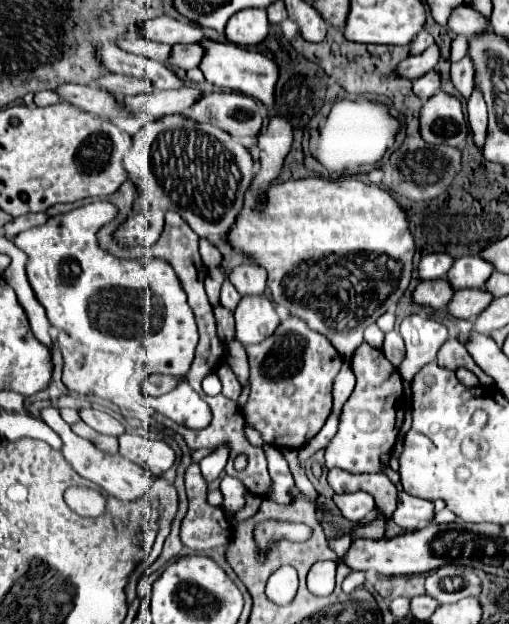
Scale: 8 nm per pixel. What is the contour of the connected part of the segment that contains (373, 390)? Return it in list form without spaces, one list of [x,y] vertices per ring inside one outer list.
[[[363,343],[351,357],[351,369],[357,379],[355,391],[347,399],[339,415],[339,427],[335,437],[325,447],[325,467],[339,467],[349,473],[383,473],[393,483],[399,481],[399,473],[381,461],[393,445],[403,425],[403,385],[399,371],[383,357],[383,351]]]

